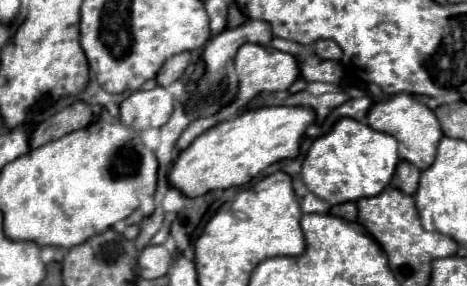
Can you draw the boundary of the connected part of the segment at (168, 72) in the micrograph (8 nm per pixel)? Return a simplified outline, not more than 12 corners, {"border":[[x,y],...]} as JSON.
{"border":[[190,52],[166,60],[156,76],[160,86],[186,76],[190,68]]}

